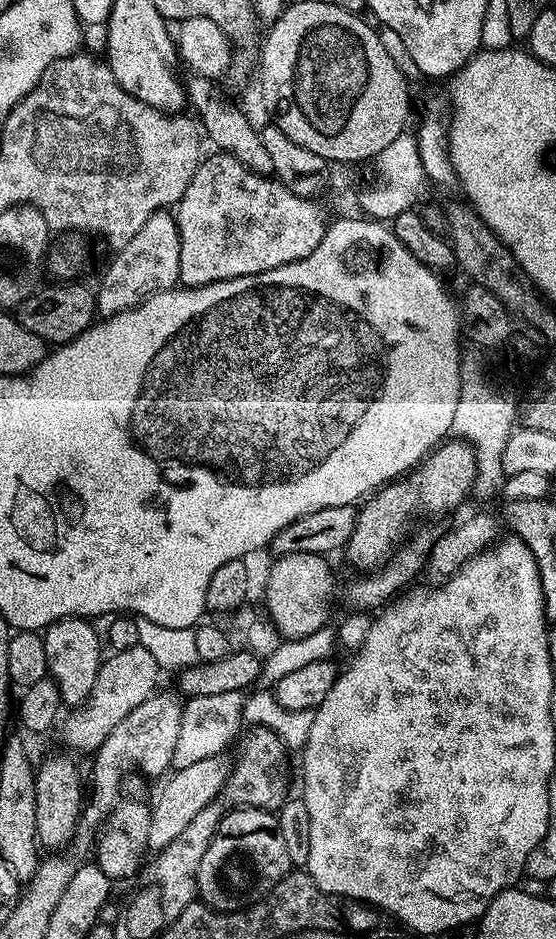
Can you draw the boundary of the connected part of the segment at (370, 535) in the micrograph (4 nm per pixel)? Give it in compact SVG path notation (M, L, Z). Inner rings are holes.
M445 439L411 472L405 472L403 476L385 484L359 505L354 534L346 545L349 562L360 574L372 574L385 567L397 549L409 539L408 531L412 528L415 516L428 516L431 512L436 516L444 516L454 511L467 496L471 497L475 486L475 450L467 440Z

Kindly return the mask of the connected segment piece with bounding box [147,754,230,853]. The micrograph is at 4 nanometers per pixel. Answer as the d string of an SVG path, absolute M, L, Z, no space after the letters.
M221 754L214 758L205 758L193 762L192 765L185 768L175 769L163 781L163 783L165 782L164 789L157 794L156 801L151 801L150 804L147 847L153 853L160 852L166 846L170 846L170 842L174 842L174 838L178 838L178 834L182 834L182 830L186 830L186 826L190 826L190 822L194 822L194 817L197 814L202 814L202 810L206 810L206 806L213 803L223 793L224 785L228 783L230 771L230 760L227 760L228 758L227 755Z

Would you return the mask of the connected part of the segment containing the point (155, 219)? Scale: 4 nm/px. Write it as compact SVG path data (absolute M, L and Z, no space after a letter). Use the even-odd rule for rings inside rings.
M171 211L155 212L132 237L119 245L112 265L104 272L104 281L95 289L96 310L101 317L116 316L144 303L156 292L177 287L180 278L180 231Z

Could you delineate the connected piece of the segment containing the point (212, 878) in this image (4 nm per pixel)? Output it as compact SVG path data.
M236 806L228 811L221 815L214 838L210 846L206 846L206 854L202 854L202 866L198 868L196 875L199 899L211 906L215 912L239 912L242 908L260 903L272 895L274 886L278 886L282 878L286 878L294 868L290 862L290 854L286 854L286 842L282 838L280 822L275 811L247 806Z

